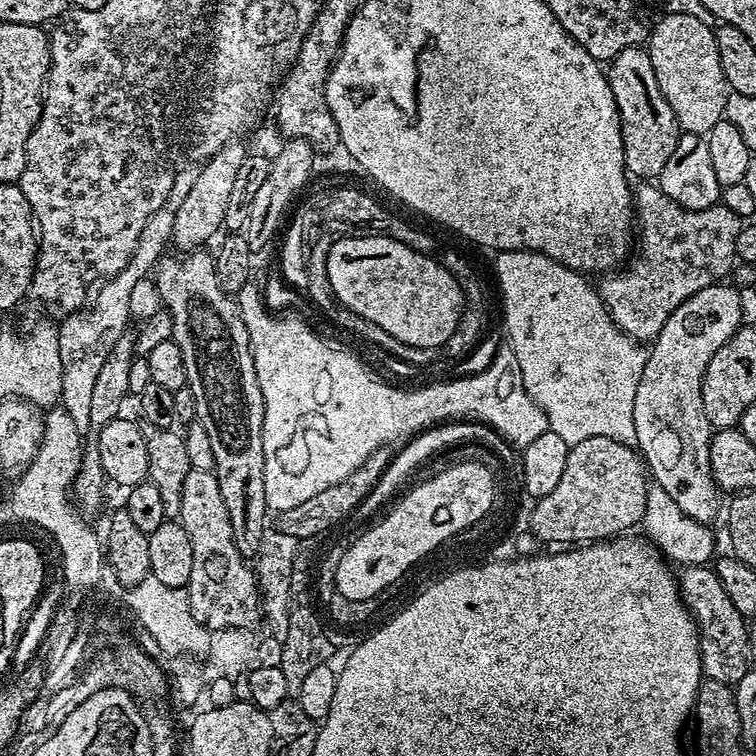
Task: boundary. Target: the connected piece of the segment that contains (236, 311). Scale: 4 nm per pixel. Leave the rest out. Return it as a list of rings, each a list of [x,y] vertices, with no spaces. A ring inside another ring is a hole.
[[[208,250],[189,251],[187,254],[168,254],[161,255],[156,261],[154,269],[154,279],[158,286],[158,294],[160,295],[160,303],[166,311],[172,315],[174,322],[174,330],[172,331],[172,339],[176,341],[178,350],[182,350],[182,362],[186,362],[186,385],[190,390],[194,390],[194,402],[196,403],[196,420],[199,427],[206,430],[206,438],[210,442],[210,450],[214,450],[214,469],[218,478],[218,490],[222,490],[222,502],[226,502],[226,510],[230,514],[230,524],[234,530],[234,538],[236,545],[240,547],[240,551],[245,554],[255,553],[256,543],[260,541],[260,536],[266,527],[264,515],[269,515],[270,509],[266,502],[266,486],[264,485],[264,451],[262,450],[262,426],[264,425],[264,403],[262,402],[262,390],[258,386],[258,374],[254,370],[254,358],[252,357],[252,347],[250,346],[250,338],[246,330],[246,322],[242,322],[242,314],[240,313],[239,303],[227,292],[219,282],[219,275],[216,273],[216,256]]]

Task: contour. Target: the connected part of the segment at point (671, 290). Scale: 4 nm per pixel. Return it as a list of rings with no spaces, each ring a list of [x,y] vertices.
[[[655,183],[637,185],[634,188],[634,255],[623,271],[605,275],[598,291],[610,318],[631,340],[651,342],[662,326],[666,326],[666,318],[686,298],[717,283],[721,279],[720,268],[737,259],[735,242],[742,217],[734,214],[734,210],[726,210],[722,203],[706,210],[686,210],[659,187],[655,188]]]

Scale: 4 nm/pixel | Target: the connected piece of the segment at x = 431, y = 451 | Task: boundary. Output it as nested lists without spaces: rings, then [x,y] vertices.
[[[446,422],[442,425],[436,425],[434,428],[425,429],[411,437],[402,446],[405,447],[391,457],[371,492],[365,496],[351,514],[351,521],[360,524],[359,526],[369,523],[383,507],[397,497],[397,494],[409,483],[408,476],[414,473],[420,464],[436,455],[438,451],[442,452],[459,444],[481,444],[482,447],[491,448],[497,454],[504,454],[504,451],[509,451],[510,448],[508,441],[503,436],[489,430],[479,422]]]

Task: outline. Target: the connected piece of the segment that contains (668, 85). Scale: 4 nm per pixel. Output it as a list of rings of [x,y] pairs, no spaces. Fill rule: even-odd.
[[[668,12],[651,25],[646,47],[650,62],[654,62],[658,90],[670,102],[681,133],[704,136],[714,130],[717,122],[724,119],[730,89],[726,74],[722,74],[720,47],[713,25],[688,12]]]

